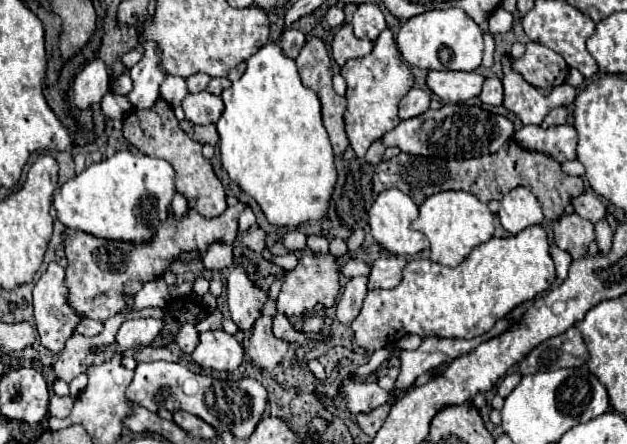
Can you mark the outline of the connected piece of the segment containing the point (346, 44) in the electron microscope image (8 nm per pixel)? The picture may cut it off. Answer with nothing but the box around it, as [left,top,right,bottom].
[332,24,374,66]

